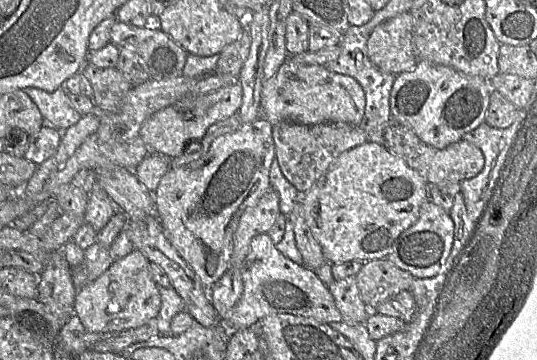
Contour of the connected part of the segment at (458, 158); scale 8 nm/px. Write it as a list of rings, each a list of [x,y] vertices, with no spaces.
[[[398,121],[390,123],[385,128],[383,145],[418,171],[428,185],[459,183],[475,177],[484,167],[484,156],[481,150],[470,142],[459,140],[446,148],[437,149],[425,144],[410,128]]]

